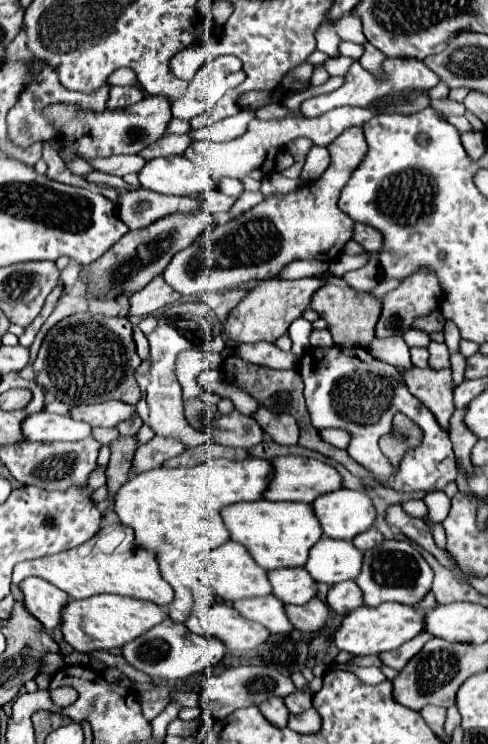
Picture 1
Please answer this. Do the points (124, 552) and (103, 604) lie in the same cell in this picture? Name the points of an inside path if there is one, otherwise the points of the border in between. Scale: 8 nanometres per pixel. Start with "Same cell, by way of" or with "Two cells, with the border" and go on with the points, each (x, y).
Two cells, with the border (70, 598), (84, 599), (100, 594), (119, 594), (127, 597), (136, 597), (140, 600), (152, 601), (166, 609)

